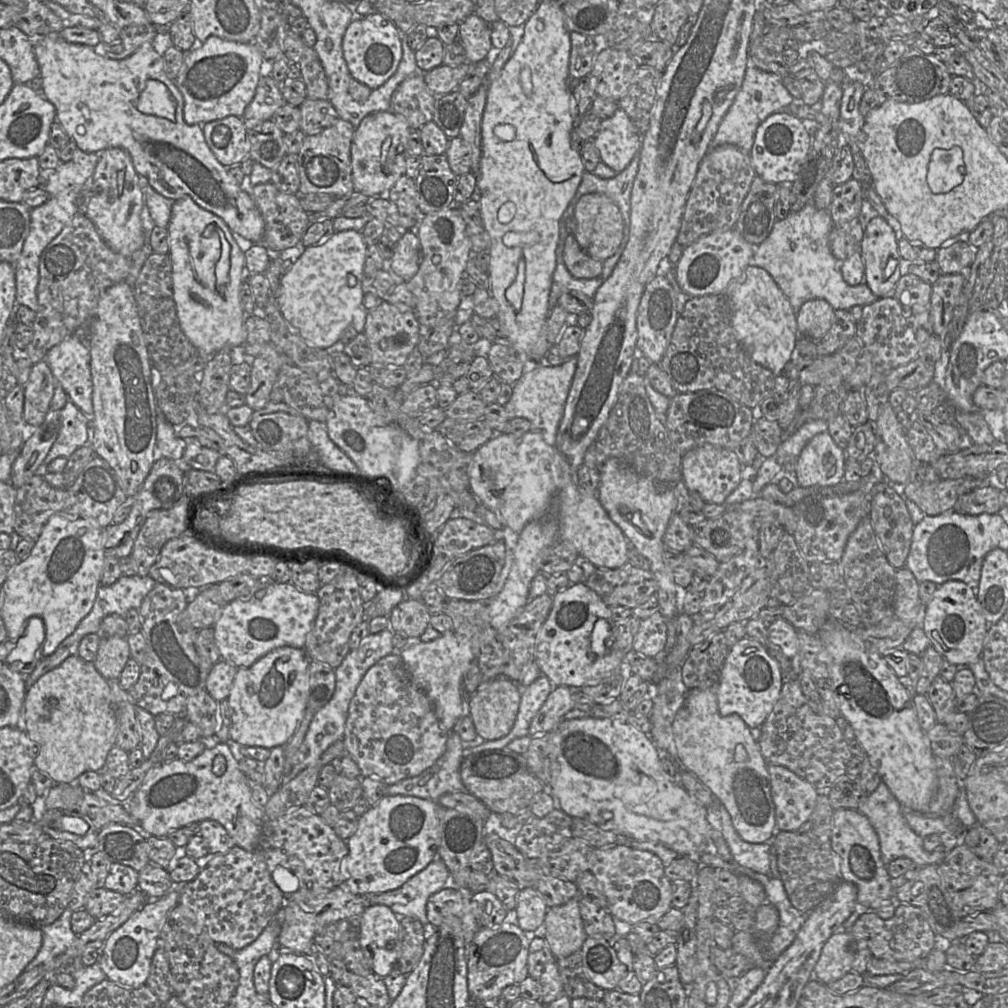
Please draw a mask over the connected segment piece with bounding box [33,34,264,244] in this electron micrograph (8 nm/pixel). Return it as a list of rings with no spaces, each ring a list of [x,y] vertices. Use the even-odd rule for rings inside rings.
[[[56,34],[33,41],[34,54],[40,69],[42,94],[54,105],[56,121],[63,126],[78,149],[88,153],[100,153],[108,148],[124,149],[130,155],[137,174],[146,177],[156,192],[174,201],[189,196],[198,206],[223,219],[242,242],[260,242],[264,233],[261,213],[250,193],[242,189],[228,168],[215,158],[206,144],[202,125],[189,125],[185,122],[183,96],[176,83],[167,77],[163,56],[154,50],[152,43],[144,43],[126,58],[111,59],[102,55],[98,48],[67,42]],[[149,80],[159,81],[169,90],[176,105],[173,121],[137,110],[137,100]]]

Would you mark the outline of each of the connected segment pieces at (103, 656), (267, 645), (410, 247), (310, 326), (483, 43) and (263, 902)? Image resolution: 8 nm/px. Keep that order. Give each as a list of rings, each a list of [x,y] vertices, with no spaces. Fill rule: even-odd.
[[[103,636],[94,661],[96,670],[107,680],[118,680],[131,657],[127,638]]]
[[[275,581],[258,590],[248,600],[235,599],[229,602],[212,627],[221,659],[237,668],[248,668],[277,648],[289,646],[304,649],[319,606],[316,593],[303,592],[292,582]]]
[[[405,231],[394,245],[390,261],[391,272],[408,282],[418,272],[421,257],[421,244],[418,236],[412,231]]]
[[[334,232],[332,237],[322,244],[307,247],[289,272],[281,278],[279,305],[282,315],[309,346],[331,352],[344,330],[352,325],[354,312],[362,304],[365,295],[362,282],[365,278],[367,247],[362,232]]]
[[[474,13],[459,23],[458,40],[471,64],[489,58],[493,53],[489,25]]]
[[[236,845],[226,854],[210,856],[205,868],[194,880],[185,883],[180,892],[180,904],[194,915],[200,930],[215,943],[224,943],[234,949],[243,949],[254,942],[285,903],[285,896],[259,850],[246,851]]]

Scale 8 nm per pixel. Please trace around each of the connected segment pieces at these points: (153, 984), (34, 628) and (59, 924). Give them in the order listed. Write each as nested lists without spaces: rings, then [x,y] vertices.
[[[159,939],[146,984],[154,992],[162,1005],[167,1003],[174,995],[170,964],[164,948],[159,946]]]
[[[32,617],[28,620],[24,633],[16,642],[20,658],[11,664],[12,671],[19,672],[25,664],[30,663],[37,652],[42,653],[42,646],[45,640],[45,625],[40,617]]]
[[[67,907],[56,921],[42,929],[41,947],[35,958],[26,967],[26,970],[54,959],[63,954],[73,944],[77,936],[71,929],[72,913],[70,908]]]

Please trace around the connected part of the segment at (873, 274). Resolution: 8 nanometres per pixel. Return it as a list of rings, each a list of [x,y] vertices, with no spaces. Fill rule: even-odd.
[[[881,216],[873,218],[864,230],[861,255],[865,265],[864,283],[878,298],[893,297],[908,264],[900,257],[896,235]]]

